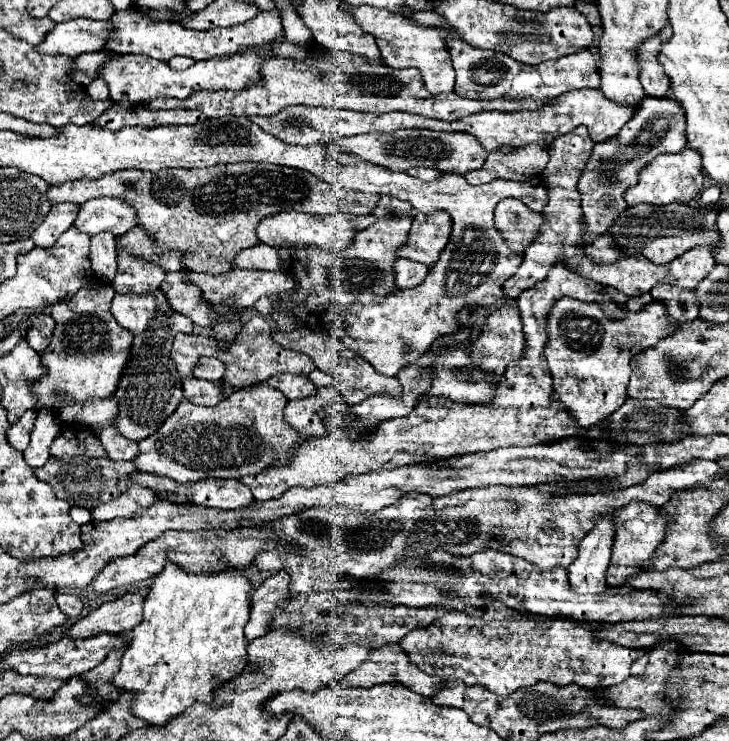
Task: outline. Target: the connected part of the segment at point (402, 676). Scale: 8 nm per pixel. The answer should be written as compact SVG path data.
M399 643L375 649L359 669L345 675L345 681L351 687L371 687L397 681L409 689L415 689L415 693L423 693L425 697L431 697L443 685L441 677L431 677L417 665L411 665Z

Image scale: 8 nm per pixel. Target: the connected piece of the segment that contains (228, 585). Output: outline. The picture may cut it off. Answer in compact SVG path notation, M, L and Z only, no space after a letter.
M167 561L163 571L153 577L153 585L145 597L143 621L133 629L133 639L121 659L121 669L111 679L111 683L117 689L135 691L133 713L137 717L149 721L151 725L165 725L169 719L183 713L195 701L207 705L213 703L211 693L219 687L219 683L233 679L245 669L249 661L249 641L243 629L249 623L251 615L251 591L251 579L235 567L225 567L221 571L191 573Z

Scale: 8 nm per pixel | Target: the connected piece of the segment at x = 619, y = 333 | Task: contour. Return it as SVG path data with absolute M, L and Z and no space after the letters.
M573 297L555 301L547 315L545 359L553 377L553 397L563 401L565 409L577 419L579 427L591 427L607 421L627 399L631 375L629 361L635 353L657 345L681 325L671 325L663 301L651 301L639 311L627 311L625 319L607 319L599 303L587 303Z

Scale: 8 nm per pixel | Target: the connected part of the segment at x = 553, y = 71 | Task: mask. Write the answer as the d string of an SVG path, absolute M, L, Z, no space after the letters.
M455 33L447 37L447 49L453 59L453 69L457 73L455 93L461 97L513 97L513 99L555 99L561 93L571 89L599 89L599 71L595 65L595 57L589 49L583 49L575 55L567 55L555 61L543 61L539 65L523 65L505 53L475 49L465 41L459 41Z

